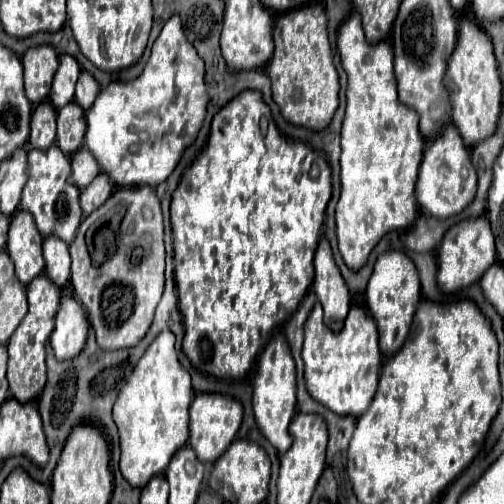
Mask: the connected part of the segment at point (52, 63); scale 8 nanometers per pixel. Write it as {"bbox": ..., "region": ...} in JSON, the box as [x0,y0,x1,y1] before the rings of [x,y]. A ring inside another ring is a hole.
{"bbox":[22,44,58,104],"region":[[[40,44],[30,48],[22,56],[24,64],[24,90],[32,104],[40,104],[48,98],[54,72],[58,68],[58,54],[52,46]]]}

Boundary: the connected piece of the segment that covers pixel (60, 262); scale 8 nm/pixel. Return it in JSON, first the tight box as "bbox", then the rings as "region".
{"bbox":[44,234,70,288],"region":[[[50,234],[50,238],[44,238],[44,260],[46,260],[46,268],[44,274],[58,286],[62,288],[68,278],[70,278],[70,256],[68,256],[68,244],[62,242],[60,238],[54,238],[54,234]]]}

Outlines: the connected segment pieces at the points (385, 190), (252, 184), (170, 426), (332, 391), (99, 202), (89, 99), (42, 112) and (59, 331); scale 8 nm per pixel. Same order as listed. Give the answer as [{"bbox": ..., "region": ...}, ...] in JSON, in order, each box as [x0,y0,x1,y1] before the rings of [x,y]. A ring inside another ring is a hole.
[{"bbox":[336,12,424,270],"region":[[[352,12],[338,30],[338,52],[348,74],[348,90],[342,120],[342,192],[336,206],[336,232],[346,266],[358,270],[386,232],[404,230],[416,220],[414,182],[422,162],[424,138],[418,128],[418,114],[398,100],[392,44],[386,40],[370,44],[364,38],[358,12]]]},{"bbox":[170,90,332,378],"region":[[[244,90],[242,94],[238,94],[238,98],[232,98],[226,106],[222,106],[218,110],[218,114],[212,120],[210,136],[208,136],[204,150],[186,168],[176,192],[172,194],[172,202],[170,202],[170,220],[172,220],[172,236],[174,236],[174,278],[176,278],[178,300],[180,300],[180,310],[182,310],[182,316],[184,316],[184,330],[186,330],[182,350],[190,358],[190,362],[196,370],[212,374],[216,378],[242,378],[242,376],[246,376],[246,372],[256,362],[258,354],[262,352],[262,346],[270,340],[276,326],[284,324],[286,318],[294,312],[294,308],[298,308],[302,296],[306,294],[308,286],[312,284],[312,274],[314,274],[312,258],[314,258],[314,250],[318,246],[318,238],[320,238],[324,212],[326,212],[330,194],[332,194],[330,166],[324,160],[324,156],[318,150],[312,150],[310,146],[306,146],[304,142],[284,138],[278,132],[276,124],[272,122],[270,108],[264,104],[262,94],[258,94],[254,90]],[[262,116],[268,116],[268,120],[270,120],[266,134],[262,134],[260,126],[258,126]],[[314,166],[318,168],[316,178],[312,178],[312,174],[310,174]]]},{"bbox":[114,330,194,488],"region":[[[162,330],[150,344],[146,354],[140,358],[126,386],[120,390],[114,404],[114,422],[120,432],[120,470],[130,486],[142,488],[146,482],[162,474],[178,446],[186,444],[190,436],[190,404],[194,390],[190,374],[182,368],[176,354],[176,336],[170,330]]]},{"bbox":[302,302,384,418],"region":[[[316,302],[304,326],[302,360],[306,388],[314,400],[336,414],[352,414],[358,418],[366,412],[366,406],[370,406],[374,398],[384,358],[378,350],[378,330],[374,330],[374,322],[370,322],[370,314],[366,314],[364,306],[352,306],[344,328],[332,332],[322,320],[322,306]]]},{"bbox":[80,174,114,216],"region":[[[98,174],[98,178],[94,178],[94,182],[90,182],[90,186],[86,186],[86,190],[80,192],[80,206],[84,216],[88,216],[92,210],[104,206],[104,202],[110,198],[114,190],[114,184],[110,182],[110,178],[106,178],[106,174]]]},{"bbox":[74,70,98,110],"region":[[[82,70],[80,78],[78,78],[78,84],[76,84],[76,98],[74,100],[84,110],[88,110],[92,106],[94,98],[96,98],[96,94],[98,94],[98,82],[94,80],[94,76],[88,70]]]},{"bbox":[30,102,56,148],"region":[[[42,102],[42,106],[34,108],[30,120],[30,148],[50,148],[56,142],[56,108],[50,102]]]},{"bbox":[50,296,88,360],"region":[[[62,296],[58,314],[54,316],[54,330],[50,336],[50,346],[58,360],[74,358],[86,344],[88,338],[88,318],[80,302],[74,296]]]}]

